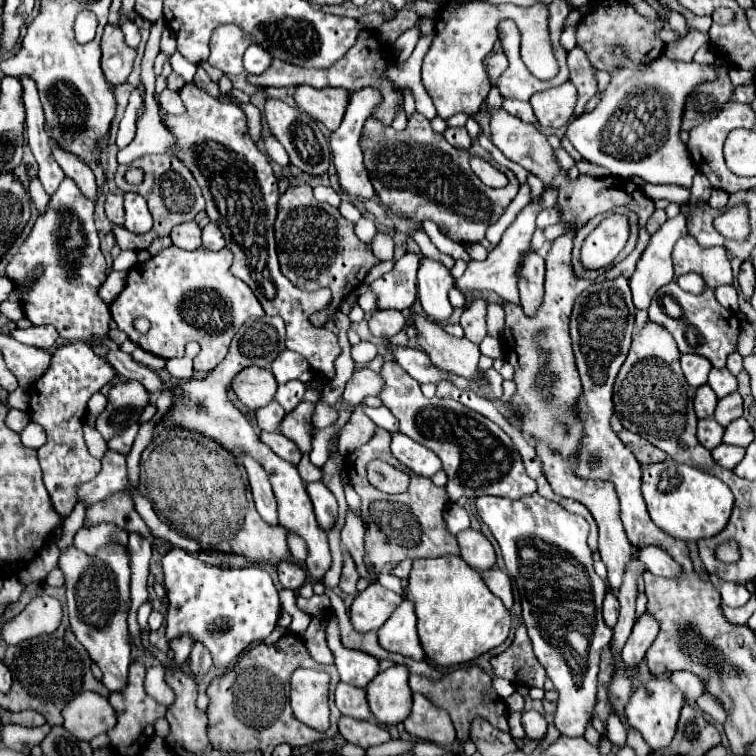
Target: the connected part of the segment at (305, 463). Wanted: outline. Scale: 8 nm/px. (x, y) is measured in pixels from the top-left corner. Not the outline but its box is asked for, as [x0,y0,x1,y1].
[298,454,322,482]

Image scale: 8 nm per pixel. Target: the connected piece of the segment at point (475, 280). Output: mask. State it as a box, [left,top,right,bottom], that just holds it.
[456,196,544,304]

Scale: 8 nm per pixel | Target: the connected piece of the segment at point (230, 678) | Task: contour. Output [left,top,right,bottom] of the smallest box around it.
[206,634,340,754]

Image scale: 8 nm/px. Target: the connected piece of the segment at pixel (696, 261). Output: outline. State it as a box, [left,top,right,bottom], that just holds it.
[672,234,733,288]

